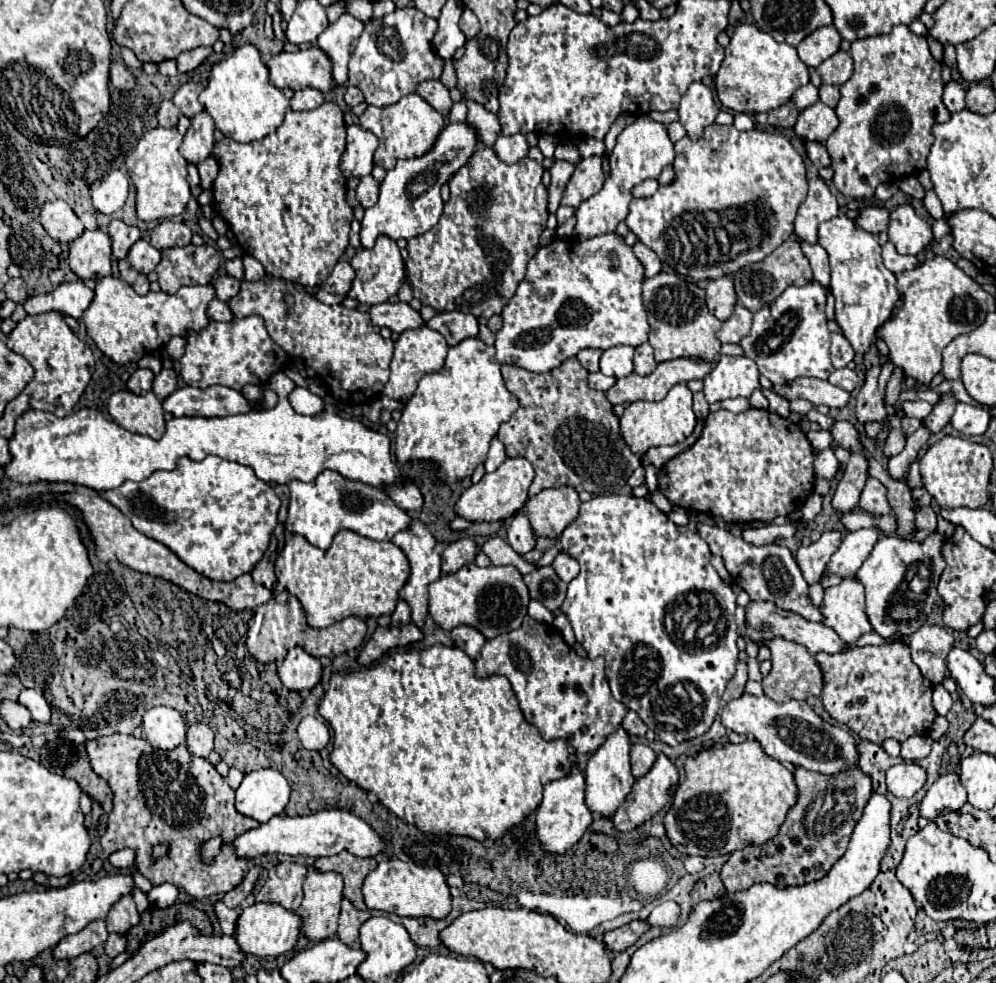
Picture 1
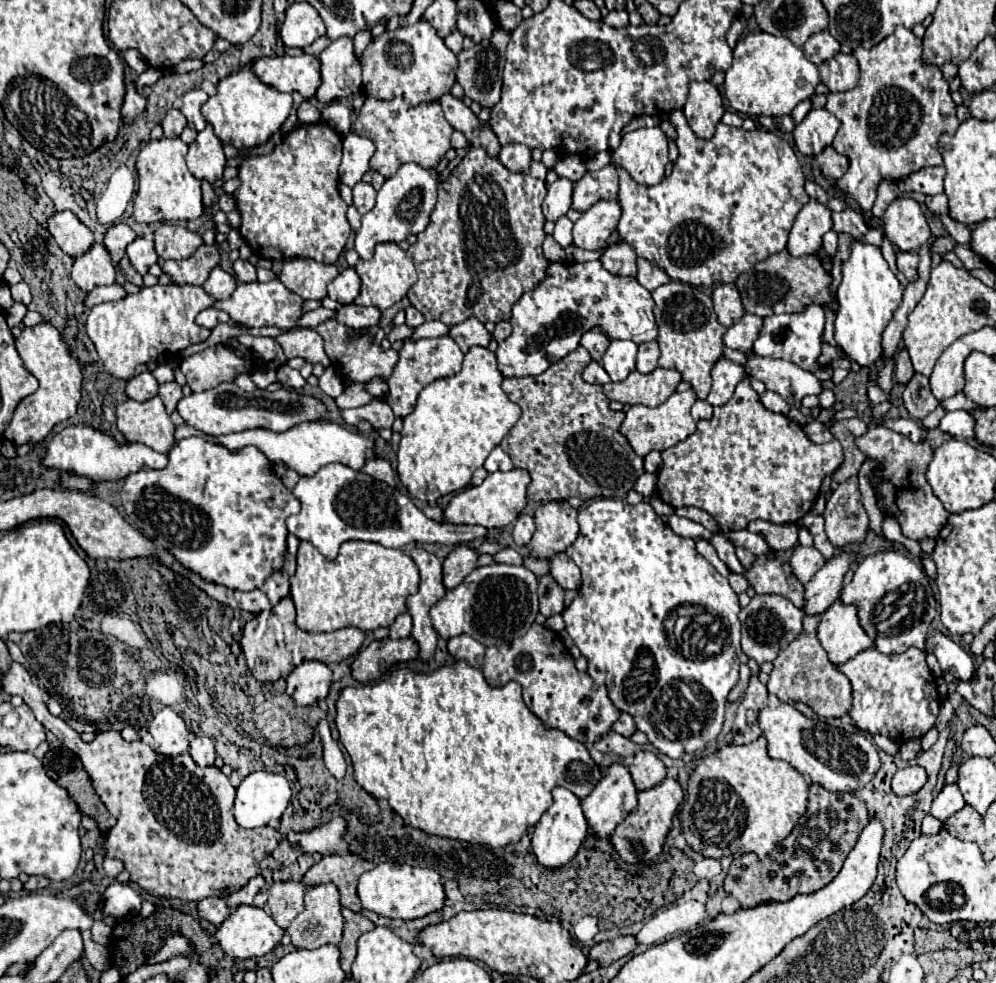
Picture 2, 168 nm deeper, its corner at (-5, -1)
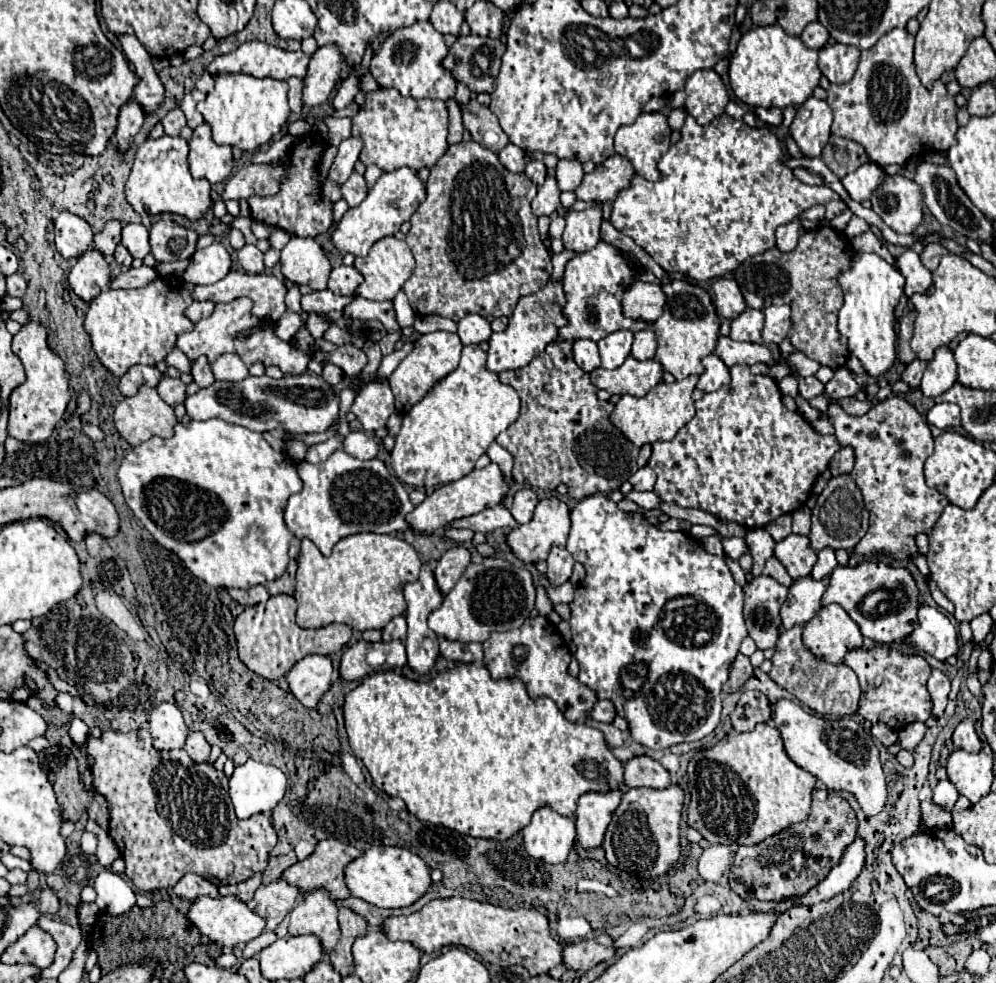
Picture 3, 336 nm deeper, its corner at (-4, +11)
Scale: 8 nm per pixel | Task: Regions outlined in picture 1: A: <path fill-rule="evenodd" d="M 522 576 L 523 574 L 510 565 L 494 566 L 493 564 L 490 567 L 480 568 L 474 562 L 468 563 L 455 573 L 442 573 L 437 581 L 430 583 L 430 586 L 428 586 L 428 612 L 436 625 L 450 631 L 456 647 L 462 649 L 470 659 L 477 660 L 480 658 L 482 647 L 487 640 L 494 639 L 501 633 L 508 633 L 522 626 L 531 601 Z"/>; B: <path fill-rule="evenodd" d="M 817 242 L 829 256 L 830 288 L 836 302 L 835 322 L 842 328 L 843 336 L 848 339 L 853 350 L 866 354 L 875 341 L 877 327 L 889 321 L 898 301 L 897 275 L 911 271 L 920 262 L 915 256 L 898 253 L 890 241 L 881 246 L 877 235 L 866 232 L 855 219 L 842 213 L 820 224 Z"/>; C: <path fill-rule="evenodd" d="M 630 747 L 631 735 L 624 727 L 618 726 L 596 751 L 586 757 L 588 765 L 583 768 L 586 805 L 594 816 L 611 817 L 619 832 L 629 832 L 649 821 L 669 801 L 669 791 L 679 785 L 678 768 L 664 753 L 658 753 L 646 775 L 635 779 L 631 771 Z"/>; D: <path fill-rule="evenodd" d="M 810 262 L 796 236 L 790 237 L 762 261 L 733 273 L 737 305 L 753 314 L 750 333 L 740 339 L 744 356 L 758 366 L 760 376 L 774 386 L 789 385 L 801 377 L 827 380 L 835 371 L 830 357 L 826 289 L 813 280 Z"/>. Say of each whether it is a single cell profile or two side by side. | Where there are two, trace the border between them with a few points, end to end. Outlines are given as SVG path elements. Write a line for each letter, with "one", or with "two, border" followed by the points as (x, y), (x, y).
A: two, border (450, 631), (458, 624), (470, 624), (487, 639)
B: two, border (882, 246), (880, 256), (883, 264), (896, 276)
C: two, border (636, 779), (624, 800), (611, 816)
D: two, border (813, 280), (801, 285), (789, 285), (774, 300), (764, 304), (752, 313)

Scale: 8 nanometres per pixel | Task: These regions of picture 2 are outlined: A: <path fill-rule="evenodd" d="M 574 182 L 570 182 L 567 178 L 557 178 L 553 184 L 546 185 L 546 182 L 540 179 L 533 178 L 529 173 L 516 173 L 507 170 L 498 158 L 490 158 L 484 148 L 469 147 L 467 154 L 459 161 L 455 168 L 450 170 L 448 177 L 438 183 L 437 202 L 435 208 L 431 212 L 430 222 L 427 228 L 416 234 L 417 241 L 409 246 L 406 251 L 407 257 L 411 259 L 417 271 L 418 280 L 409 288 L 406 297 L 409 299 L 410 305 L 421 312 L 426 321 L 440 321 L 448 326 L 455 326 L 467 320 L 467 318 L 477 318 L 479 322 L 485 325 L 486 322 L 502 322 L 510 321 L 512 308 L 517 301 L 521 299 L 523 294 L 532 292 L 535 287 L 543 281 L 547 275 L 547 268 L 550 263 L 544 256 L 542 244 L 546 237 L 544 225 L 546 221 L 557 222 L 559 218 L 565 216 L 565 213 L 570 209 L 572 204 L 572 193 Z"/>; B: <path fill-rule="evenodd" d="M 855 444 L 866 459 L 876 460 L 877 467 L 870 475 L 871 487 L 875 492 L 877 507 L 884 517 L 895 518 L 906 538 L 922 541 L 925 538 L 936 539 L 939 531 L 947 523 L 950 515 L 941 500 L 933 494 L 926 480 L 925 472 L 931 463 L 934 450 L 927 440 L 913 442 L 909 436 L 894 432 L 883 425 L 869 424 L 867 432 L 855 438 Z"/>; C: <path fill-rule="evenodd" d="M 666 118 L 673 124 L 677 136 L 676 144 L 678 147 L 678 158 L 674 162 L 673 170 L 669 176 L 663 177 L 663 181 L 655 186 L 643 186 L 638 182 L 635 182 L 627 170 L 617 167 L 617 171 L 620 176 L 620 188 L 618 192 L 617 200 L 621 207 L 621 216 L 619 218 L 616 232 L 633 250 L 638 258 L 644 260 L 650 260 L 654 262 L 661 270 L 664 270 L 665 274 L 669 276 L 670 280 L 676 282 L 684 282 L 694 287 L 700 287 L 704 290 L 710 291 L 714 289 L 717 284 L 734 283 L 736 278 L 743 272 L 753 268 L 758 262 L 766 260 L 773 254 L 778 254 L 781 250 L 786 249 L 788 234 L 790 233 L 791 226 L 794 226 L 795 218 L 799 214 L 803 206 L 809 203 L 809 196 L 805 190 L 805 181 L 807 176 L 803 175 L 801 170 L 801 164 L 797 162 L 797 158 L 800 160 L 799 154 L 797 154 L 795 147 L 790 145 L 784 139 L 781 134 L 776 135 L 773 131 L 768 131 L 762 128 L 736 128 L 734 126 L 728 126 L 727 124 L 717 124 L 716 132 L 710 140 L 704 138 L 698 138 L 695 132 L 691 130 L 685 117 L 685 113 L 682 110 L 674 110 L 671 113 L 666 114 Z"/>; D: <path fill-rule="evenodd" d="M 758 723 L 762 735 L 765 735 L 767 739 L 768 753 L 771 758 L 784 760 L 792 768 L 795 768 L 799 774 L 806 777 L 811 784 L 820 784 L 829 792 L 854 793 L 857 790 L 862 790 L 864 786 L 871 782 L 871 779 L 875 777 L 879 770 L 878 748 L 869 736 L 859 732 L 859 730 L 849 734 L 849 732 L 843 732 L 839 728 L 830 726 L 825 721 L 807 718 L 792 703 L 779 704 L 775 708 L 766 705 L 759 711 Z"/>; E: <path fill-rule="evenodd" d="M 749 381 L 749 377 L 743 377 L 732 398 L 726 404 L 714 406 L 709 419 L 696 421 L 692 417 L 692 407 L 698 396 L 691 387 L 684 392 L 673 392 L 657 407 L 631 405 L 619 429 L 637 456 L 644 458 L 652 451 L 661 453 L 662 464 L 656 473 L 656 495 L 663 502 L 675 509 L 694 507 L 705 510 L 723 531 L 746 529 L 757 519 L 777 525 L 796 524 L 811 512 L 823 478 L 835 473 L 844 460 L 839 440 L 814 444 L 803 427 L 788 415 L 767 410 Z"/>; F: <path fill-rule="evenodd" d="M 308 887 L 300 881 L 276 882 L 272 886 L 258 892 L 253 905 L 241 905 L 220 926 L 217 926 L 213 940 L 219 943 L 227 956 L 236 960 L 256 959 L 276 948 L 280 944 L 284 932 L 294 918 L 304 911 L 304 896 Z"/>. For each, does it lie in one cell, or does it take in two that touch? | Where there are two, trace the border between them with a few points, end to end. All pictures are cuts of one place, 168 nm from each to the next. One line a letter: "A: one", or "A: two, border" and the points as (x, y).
A: two, border (547, 185), (546, 193), (540, 205), (540, 210), (546, 220)
B: one
C: one
D: one
E: two, border (696, 421), (694, 430), (687, 437), (659, 452)
F: two, border (253, 905), (260, 907), (284, 931)

